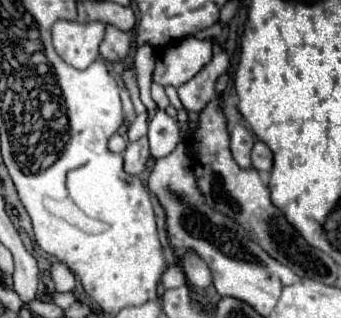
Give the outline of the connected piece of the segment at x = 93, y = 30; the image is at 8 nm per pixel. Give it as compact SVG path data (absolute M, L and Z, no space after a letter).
M56 21L52 27L52 43L56 53L72 67L76 69L86 69L92 61L98 59L98 47L104 39L106 27L102 23L76 23L76 21Z

